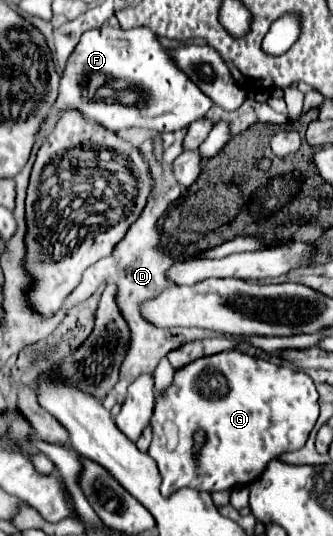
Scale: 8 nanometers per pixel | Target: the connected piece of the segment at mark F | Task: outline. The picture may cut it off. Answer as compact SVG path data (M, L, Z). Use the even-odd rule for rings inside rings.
M100 27L86 31L68 59L68 65L60 79L60 91L54 101L52 111L40 127L38 139L42 141L48 131L48 121L56 119L68 109L80 111L88 121L98 123L110 131L126 127L144 127L154 131L176 131L188 127L192 121L204 119L212 101L170 61L168 51L158 43L156 35L146 29L120 29L120 27ZM120 87L132 87L138 97L132 103L126 97L116 95Z

